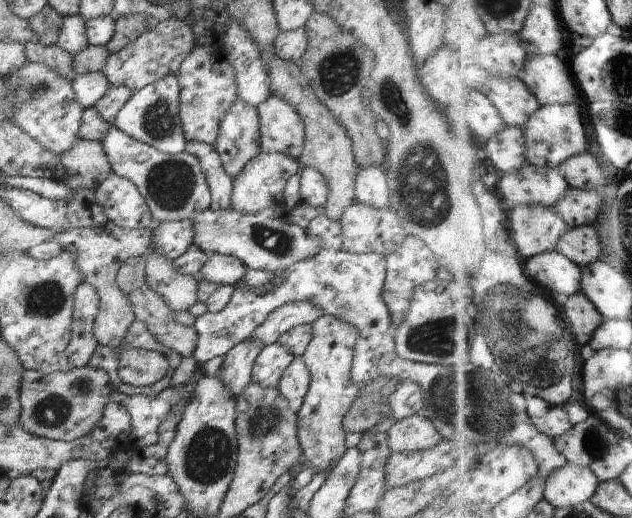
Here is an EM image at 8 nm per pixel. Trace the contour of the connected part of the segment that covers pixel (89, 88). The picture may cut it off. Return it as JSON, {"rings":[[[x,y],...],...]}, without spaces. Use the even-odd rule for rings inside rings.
{"rings":[[[92,72],[84,75],[74,74],[71,86],[75,93],[75,101],[85,110],[94,107],[102,96],[106,95],[110,85],[102,72]]]}

